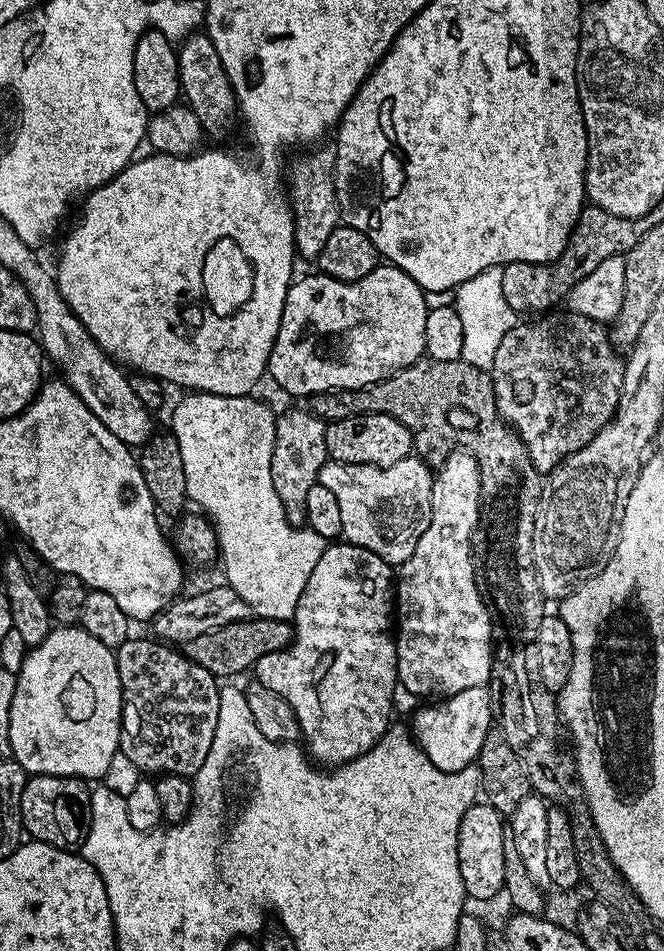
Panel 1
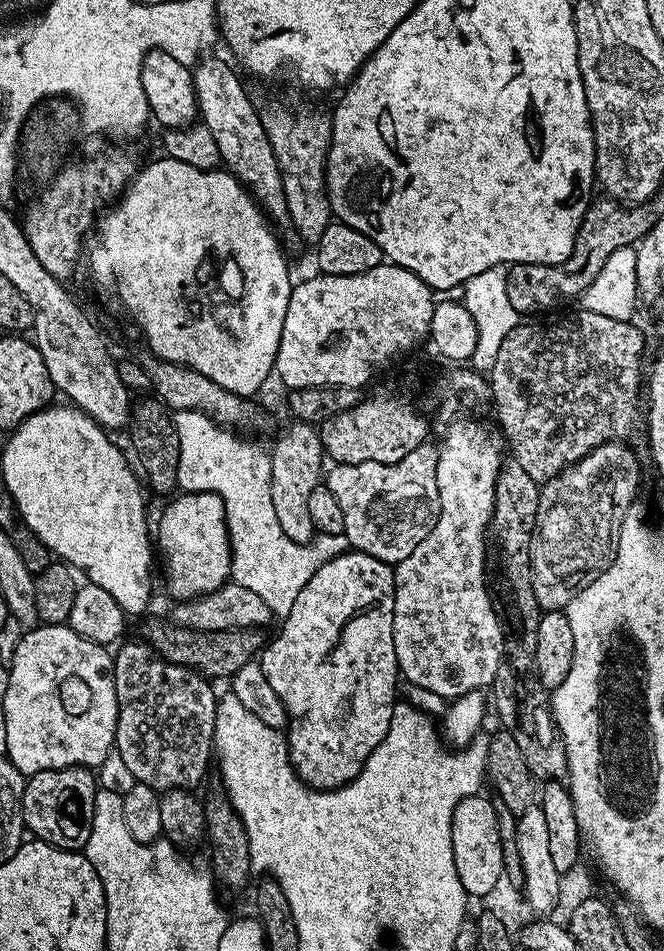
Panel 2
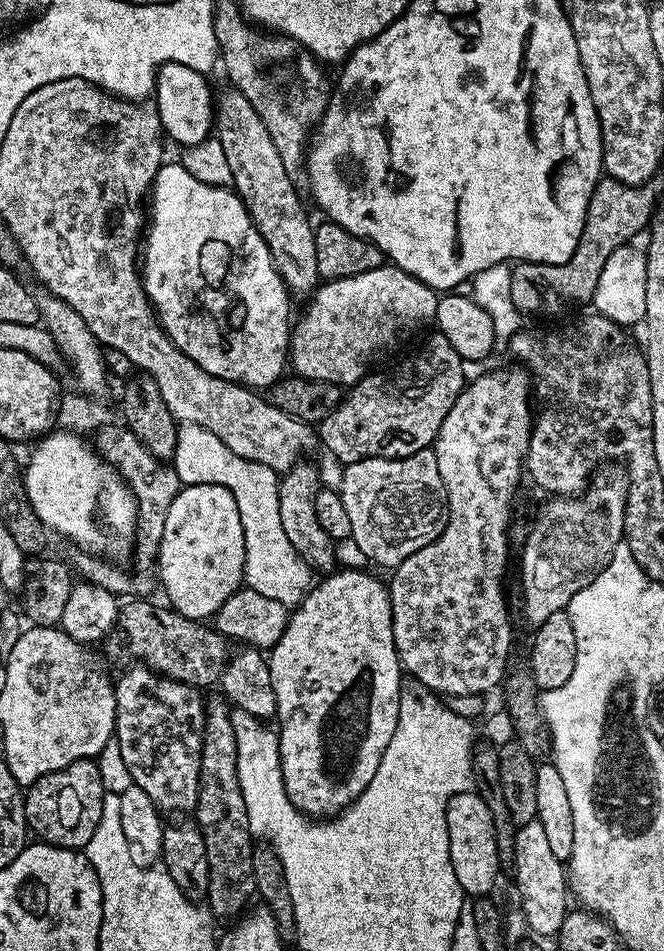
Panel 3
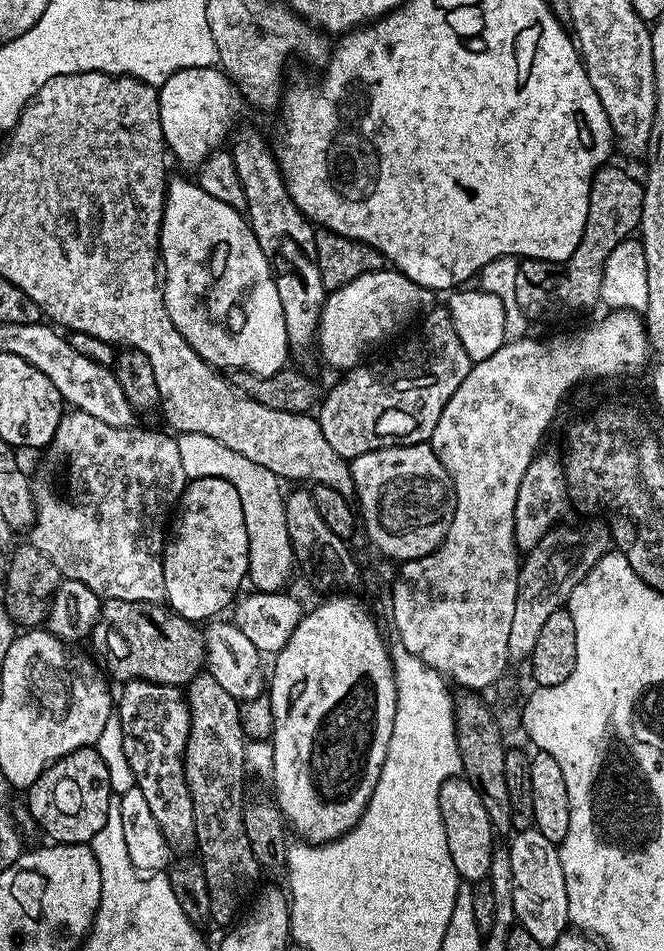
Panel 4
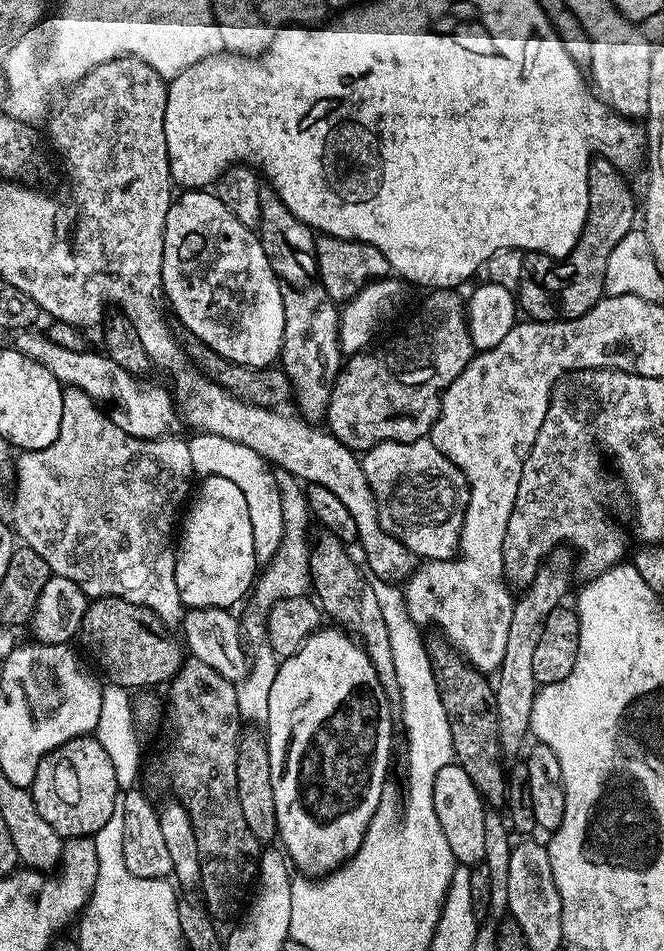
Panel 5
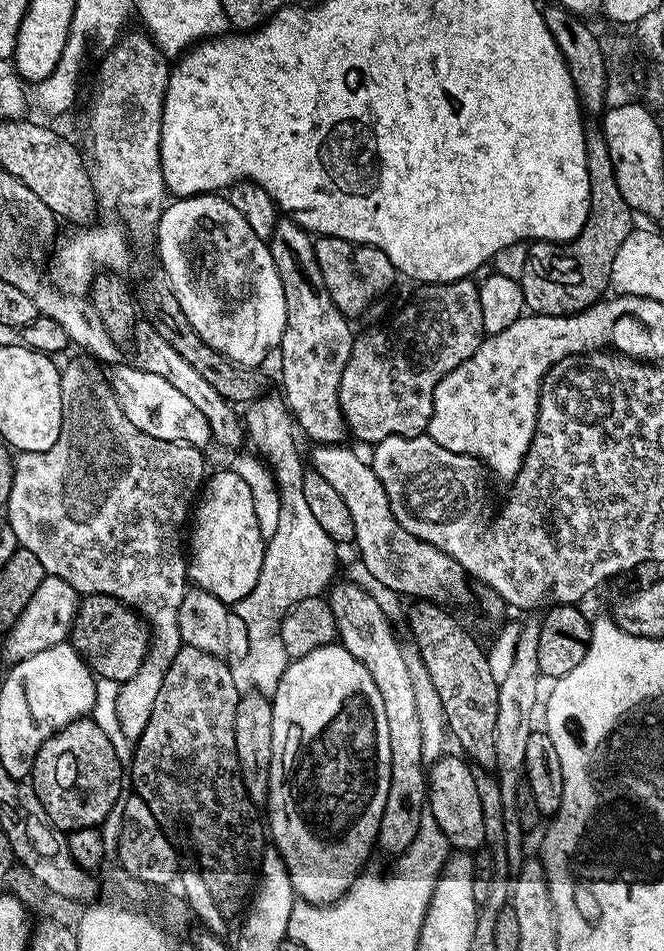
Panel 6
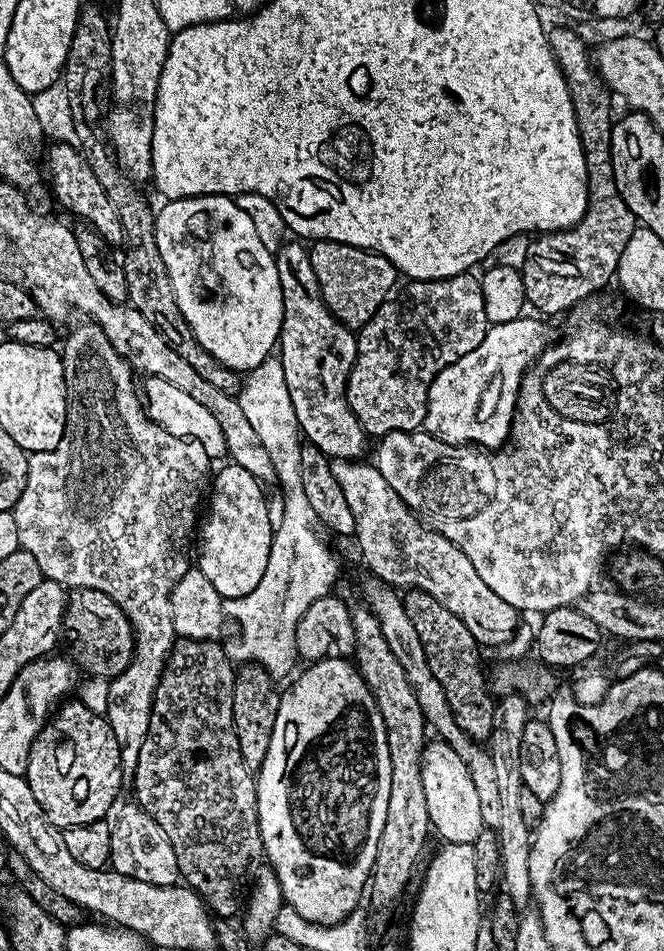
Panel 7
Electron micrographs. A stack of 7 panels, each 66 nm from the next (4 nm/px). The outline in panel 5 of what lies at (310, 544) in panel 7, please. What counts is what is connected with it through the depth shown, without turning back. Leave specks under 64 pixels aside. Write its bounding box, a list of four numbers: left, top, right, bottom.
[236,475,312,726]

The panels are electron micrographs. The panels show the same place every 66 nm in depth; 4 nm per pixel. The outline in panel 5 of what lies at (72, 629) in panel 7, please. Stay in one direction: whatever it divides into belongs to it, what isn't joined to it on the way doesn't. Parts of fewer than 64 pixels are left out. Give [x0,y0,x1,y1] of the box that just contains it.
[78,596,186,690]

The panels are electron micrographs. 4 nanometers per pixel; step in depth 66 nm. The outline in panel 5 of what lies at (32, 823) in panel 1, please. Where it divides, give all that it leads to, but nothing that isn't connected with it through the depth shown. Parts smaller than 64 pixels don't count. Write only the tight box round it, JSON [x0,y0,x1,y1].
[30,734,118,838]

